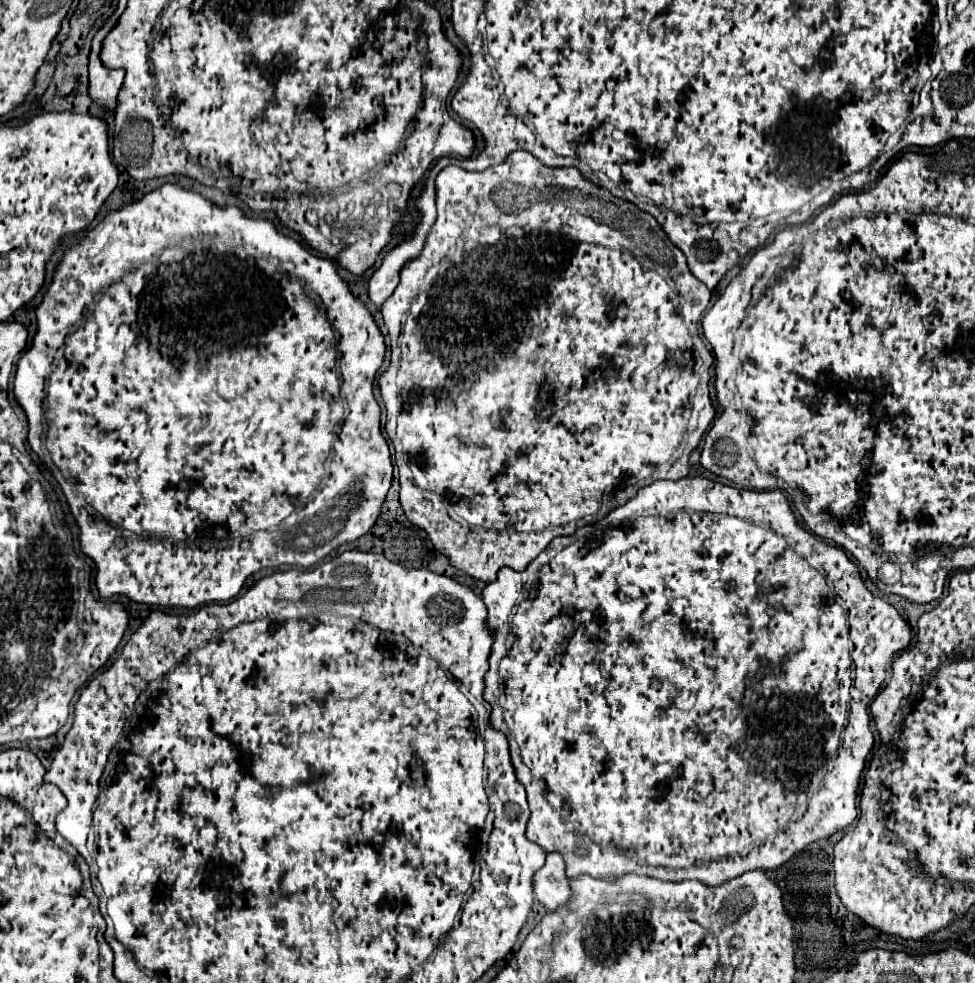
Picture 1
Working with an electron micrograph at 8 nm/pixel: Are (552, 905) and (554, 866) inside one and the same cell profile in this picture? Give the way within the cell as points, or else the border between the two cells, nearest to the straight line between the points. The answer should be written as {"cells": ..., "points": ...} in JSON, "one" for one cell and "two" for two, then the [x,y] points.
{"cells":"one","points":[[541,881]]}

